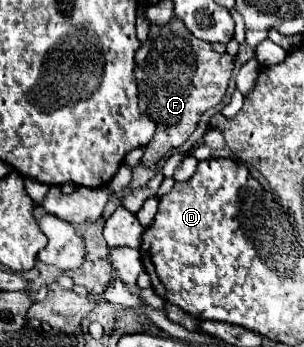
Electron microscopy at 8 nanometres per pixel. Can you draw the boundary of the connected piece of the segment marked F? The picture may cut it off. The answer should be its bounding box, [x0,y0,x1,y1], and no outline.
[136,18,234,170]

